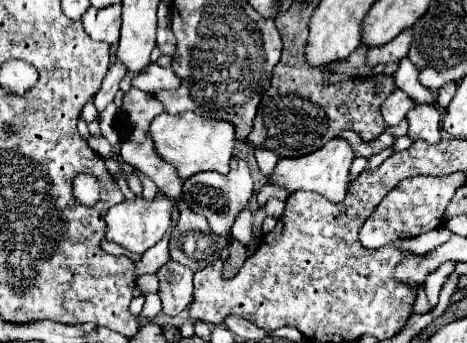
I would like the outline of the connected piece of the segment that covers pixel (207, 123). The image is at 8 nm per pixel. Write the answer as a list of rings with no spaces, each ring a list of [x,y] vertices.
[[[191,111],[179,115],[161,113],[157,119],[153,119],[147,135],[149,139],[153,139],[157,155],[163,161],[175,165],[181,181],[187,181],[201,171],[217,171],[223,175],[229,173],[229,161],[235,145],[235,129],[227,121],[211,121]]]

